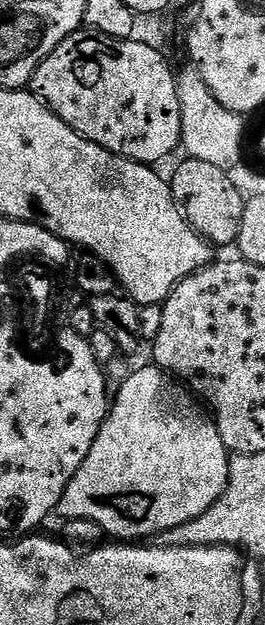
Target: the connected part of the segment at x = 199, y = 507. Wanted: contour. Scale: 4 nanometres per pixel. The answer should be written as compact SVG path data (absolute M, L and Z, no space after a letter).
M158 367L150 368L136 368L110 402L101 431L97 431L97 439L93 439L93 447L89 447L85 463L81 463L81 467L77 467L77 475L69 479L57 510L64 522L89 519L97 523L108 538L119 543L154 539L160 533L167 533L205 515L214 507L217 499L221 499L229 483L231 457L225 443L221 443L214 420L170 373Z

